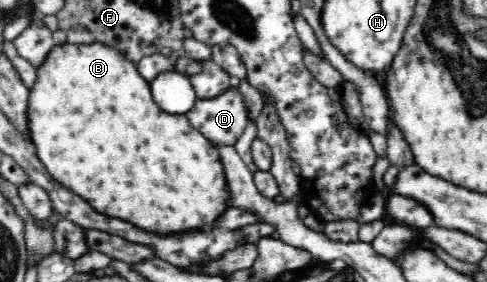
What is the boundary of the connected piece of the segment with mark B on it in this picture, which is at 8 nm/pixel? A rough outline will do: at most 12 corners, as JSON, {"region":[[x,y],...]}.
{"region":[[117,49],[36,68],[36,156],[173,234],[228,208],[220,155]]}

